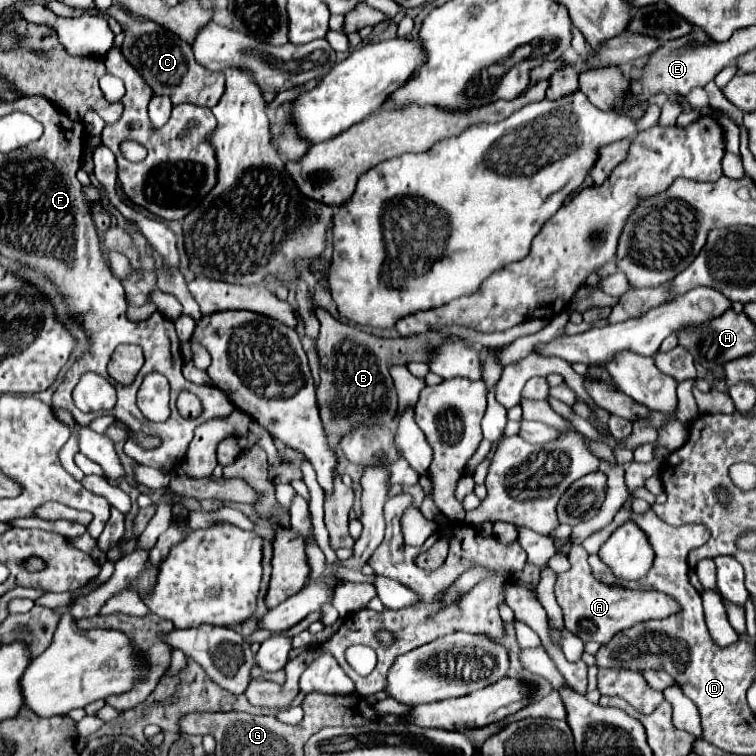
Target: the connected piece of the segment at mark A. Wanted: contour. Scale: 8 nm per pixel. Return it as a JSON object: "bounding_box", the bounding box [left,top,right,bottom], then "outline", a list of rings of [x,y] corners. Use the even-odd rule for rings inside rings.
{"bounding_box":[554,545,674,643],"outline":[[[574,545],[568,555],[572,567],[566,573],[558,573],[554,588],[556,600],[564,611],[564,627],[578,635],[584,643],[608,643],[622,629],[628,629],[648,619],[664,619],[674,613],[674,601],[670,595],[660,591],[638,591],[606,585],[592,575],[592,569],[586,559],[586,549],[582,545]]]}

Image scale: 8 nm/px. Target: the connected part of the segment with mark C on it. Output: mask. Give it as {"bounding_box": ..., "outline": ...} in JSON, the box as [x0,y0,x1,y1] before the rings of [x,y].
{"bounding_box":[102,5,224,107],"outline":[[[113,5],[102,11],[120,23],[123,33],[126,33],[126,47],[122,47],[122,53],[142,73],[142,77],[154,89],[156,95],[168,95],[174,105],[192,103],[202,107],[214,107],[220,101],[224,93],[224,75],[212,73],[202,65],[198,65],[192,47],[186,41],[182,41],[172,31],[162,29],[162,25],[154,21],[132,18],[119,5]]]}

